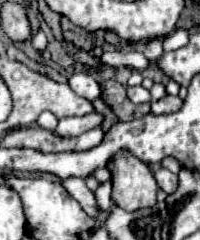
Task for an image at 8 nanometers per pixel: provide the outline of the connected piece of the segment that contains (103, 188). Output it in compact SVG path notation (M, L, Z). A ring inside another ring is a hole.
M111 179L99 185L99 189L95 191L95 197L97 197L99 209L109 209L111 207Z

